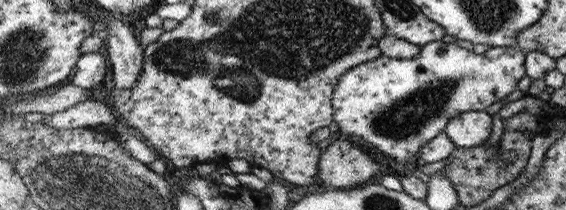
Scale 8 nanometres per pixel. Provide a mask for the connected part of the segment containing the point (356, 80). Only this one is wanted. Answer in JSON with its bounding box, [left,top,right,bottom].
[332,40,527,169]

